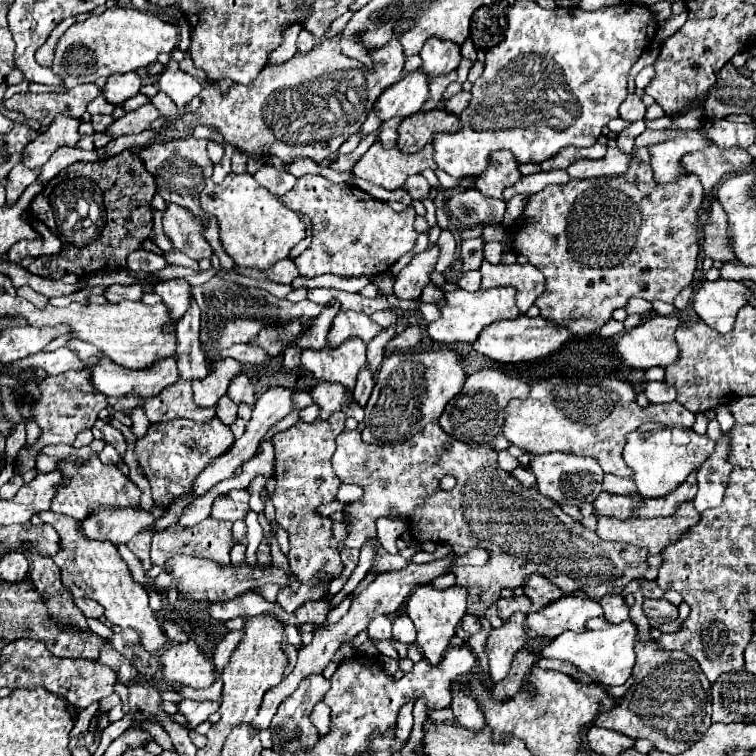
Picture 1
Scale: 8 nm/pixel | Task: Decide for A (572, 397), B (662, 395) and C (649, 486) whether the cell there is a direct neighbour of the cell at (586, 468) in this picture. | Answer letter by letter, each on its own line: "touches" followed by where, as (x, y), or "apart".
A: touches (582, 456)
B: apart
C: apart

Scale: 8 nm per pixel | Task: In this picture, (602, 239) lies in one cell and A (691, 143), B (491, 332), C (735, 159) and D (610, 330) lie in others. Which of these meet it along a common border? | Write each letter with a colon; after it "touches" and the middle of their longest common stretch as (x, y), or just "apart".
A: touches (653, 174)
B: touches (558, 325)
C: touches (698, 180)
D: touches (603, 324)

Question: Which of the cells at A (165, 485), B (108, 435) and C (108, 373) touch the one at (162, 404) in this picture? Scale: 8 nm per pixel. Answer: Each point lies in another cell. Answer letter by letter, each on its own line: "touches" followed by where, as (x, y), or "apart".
A: touches (184, 418)
B: apart
C: touches (162, 389)

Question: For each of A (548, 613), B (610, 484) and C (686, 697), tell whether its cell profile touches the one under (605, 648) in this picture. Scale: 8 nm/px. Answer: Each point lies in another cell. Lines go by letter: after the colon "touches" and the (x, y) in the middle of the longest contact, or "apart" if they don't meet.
A: touches (572, 629)
B: apart
C: touches (634, 652)

